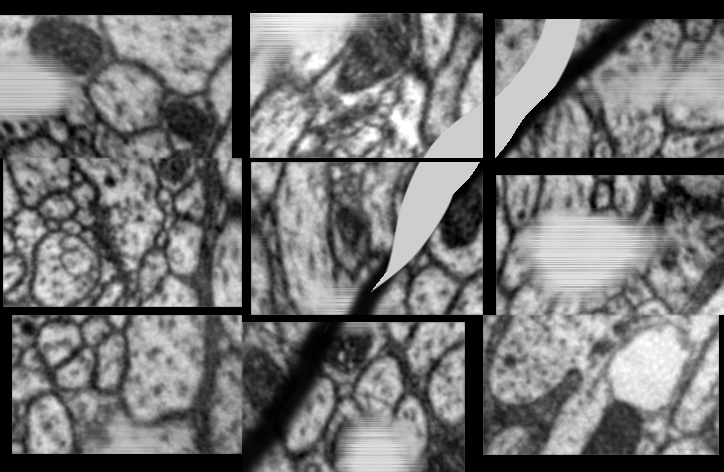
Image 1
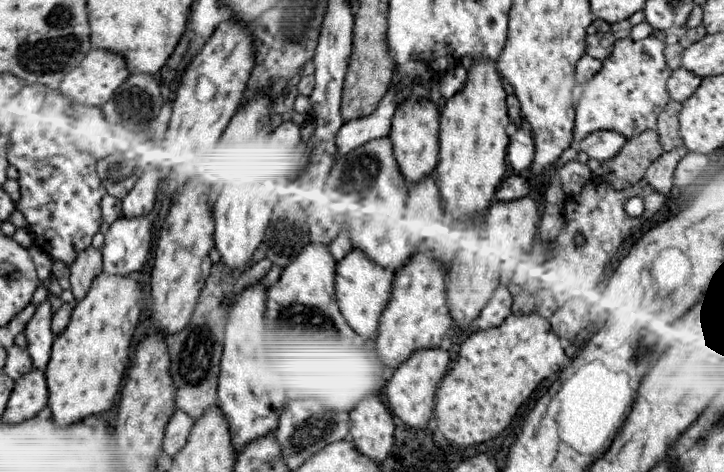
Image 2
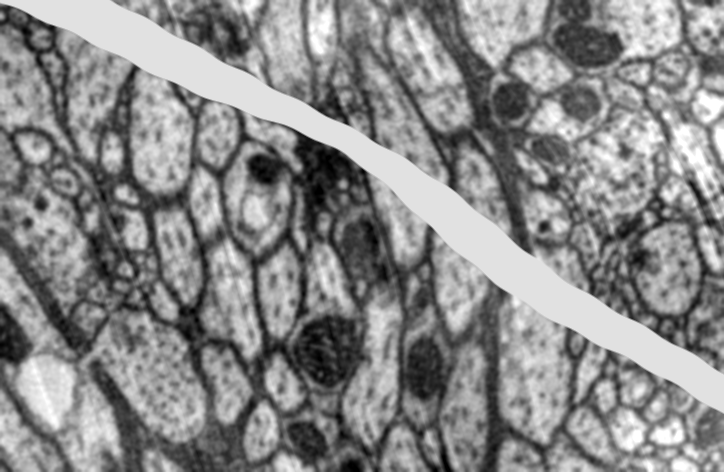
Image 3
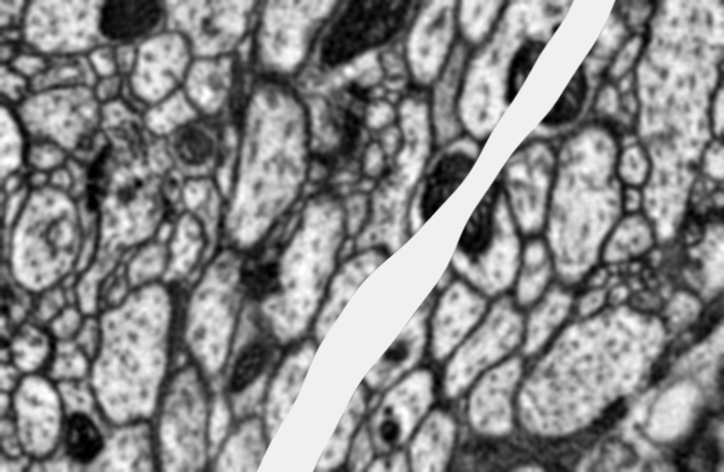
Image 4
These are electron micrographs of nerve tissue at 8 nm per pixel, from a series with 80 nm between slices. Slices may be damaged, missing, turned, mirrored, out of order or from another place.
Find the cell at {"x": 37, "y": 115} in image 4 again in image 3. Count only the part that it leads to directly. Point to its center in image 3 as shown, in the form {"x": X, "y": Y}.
{"x": 691, "y": 157}

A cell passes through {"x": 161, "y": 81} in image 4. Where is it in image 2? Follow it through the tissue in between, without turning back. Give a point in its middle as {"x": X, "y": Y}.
{"x": 95, "y": 78}

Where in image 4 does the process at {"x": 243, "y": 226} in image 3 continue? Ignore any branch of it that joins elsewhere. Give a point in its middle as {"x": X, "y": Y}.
{"x": 478, "y": 234}

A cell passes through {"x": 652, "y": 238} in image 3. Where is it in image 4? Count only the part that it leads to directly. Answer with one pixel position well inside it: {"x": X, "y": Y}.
{"x": 32, "y": 265}

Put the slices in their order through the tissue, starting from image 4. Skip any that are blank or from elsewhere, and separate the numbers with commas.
4, 1, 2, 3

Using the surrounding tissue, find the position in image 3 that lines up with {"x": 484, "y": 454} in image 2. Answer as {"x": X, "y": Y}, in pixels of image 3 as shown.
{"x": 157, "y": 452}

